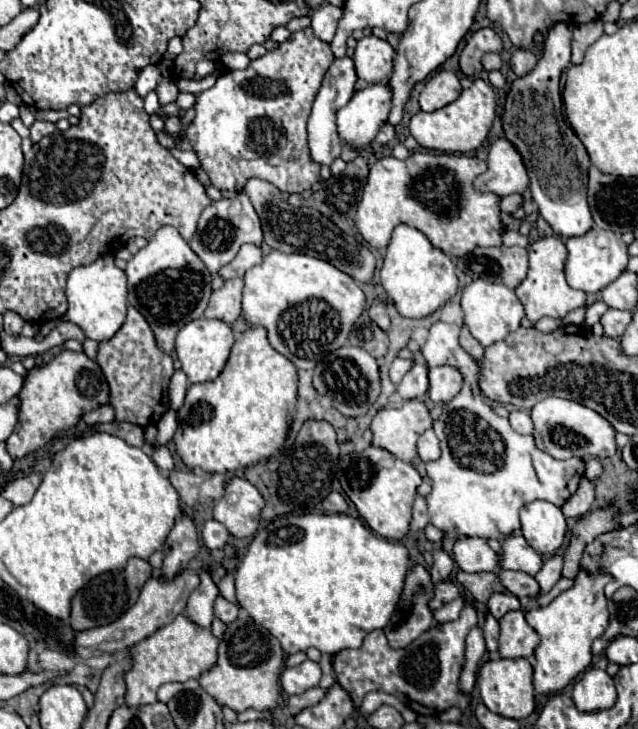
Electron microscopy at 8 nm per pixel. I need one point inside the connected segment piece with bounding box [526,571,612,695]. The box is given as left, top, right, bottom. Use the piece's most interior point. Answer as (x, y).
(567, 627)

